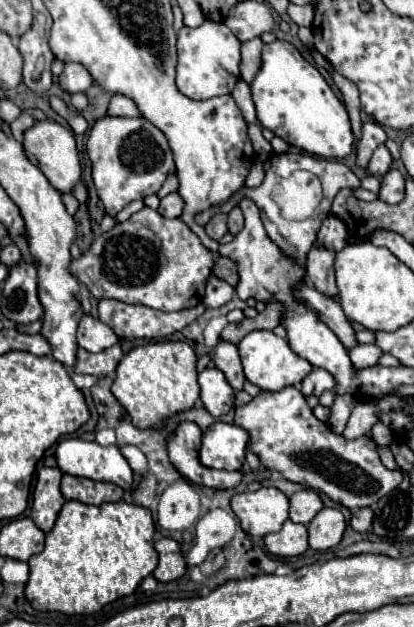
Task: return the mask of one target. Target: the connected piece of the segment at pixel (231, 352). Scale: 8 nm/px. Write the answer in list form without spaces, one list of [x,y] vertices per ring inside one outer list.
[[[222,340],[216,346],[216,352],[214,352],[214,364],[216,364],[218,370],[224,372],[226,380],[234,388],[234,392],[240,392],[246,378],[244,378],[244,372],[242,372],[242,364],[240,364],[240,356],[238,356],[236,346]]]

